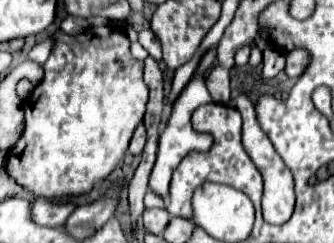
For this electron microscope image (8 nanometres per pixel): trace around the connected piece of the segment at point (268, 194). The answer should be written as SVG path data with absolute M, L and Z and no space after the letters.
M238 96L230 102L230 106L234 106L240 114L242 114L242 144L244 150L248 150L248 156L252 158L252 162L256 164L256 168L262 172L264 176L264 198L262 198L262 210L264 210L264 220L268 224L284 224L294 210L294 182L292 182L292 174L290 170L284 166L282 158L278 156L278 152L274 150L272 142L266 138L266 134L258 128L256 122L256 114L254 114L254 106L246 96Z

